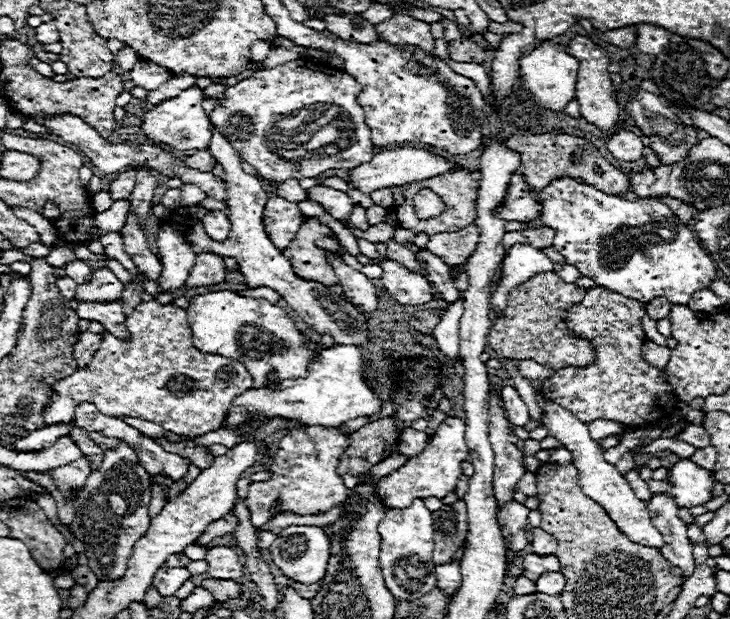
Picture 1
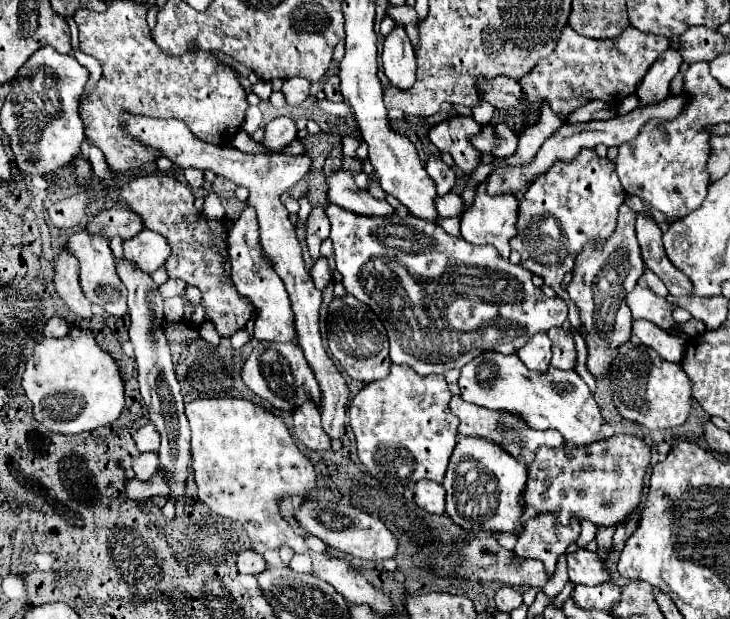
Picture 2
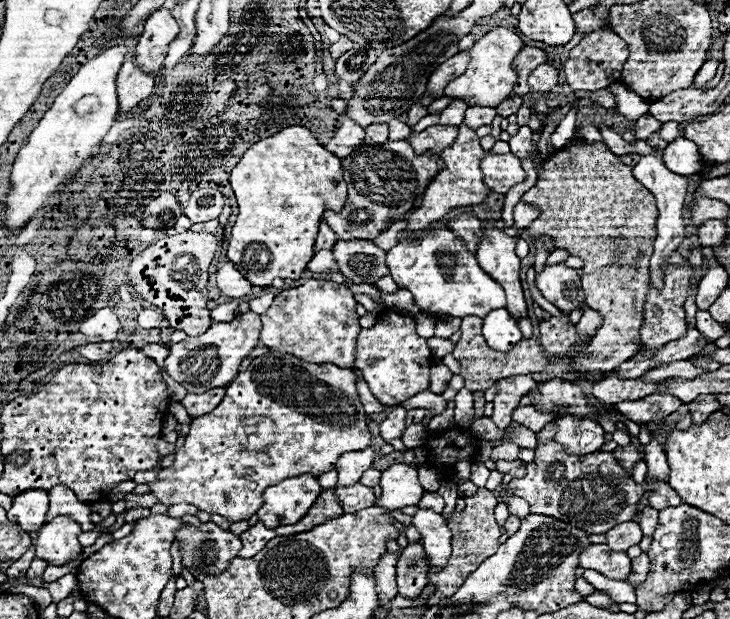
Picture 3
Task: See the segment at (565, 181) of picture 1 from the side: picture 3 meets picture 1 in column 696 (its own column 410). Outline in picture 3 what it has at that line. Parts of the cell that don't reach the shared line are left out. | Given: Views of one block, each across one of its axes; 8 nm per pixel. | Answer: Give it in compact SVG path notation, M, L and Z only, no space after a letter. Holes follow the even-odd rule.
M430 228L420 238L404 240L386 254L390 276L398 288L410 290L422 312L442 316L478 316L486 318L488 312L504 308L504 290L492 280L470 254L464 242L448 228Z

